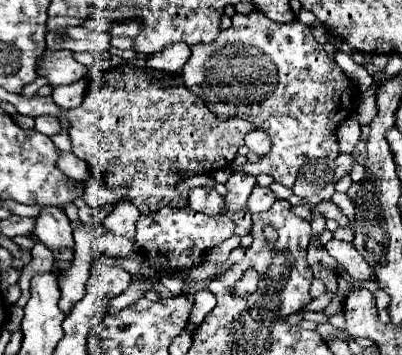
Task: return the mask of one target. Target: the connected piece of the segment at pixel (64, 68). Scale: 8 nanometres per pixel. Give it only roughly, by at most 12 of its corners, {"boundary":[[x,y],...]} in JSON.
{"boundary":[[45,51],[37,75],[49,85],[71,85],[87,67],[71,51]]}

